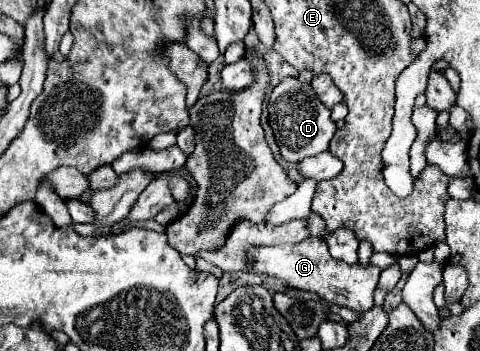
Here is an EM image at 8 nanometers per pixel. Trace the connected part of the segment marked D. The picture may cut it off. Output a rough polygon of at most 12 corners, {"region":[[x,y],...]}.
{"region":[[285,77],[269,95],[281,157],[329,149],[337,127],[311,83]]}

